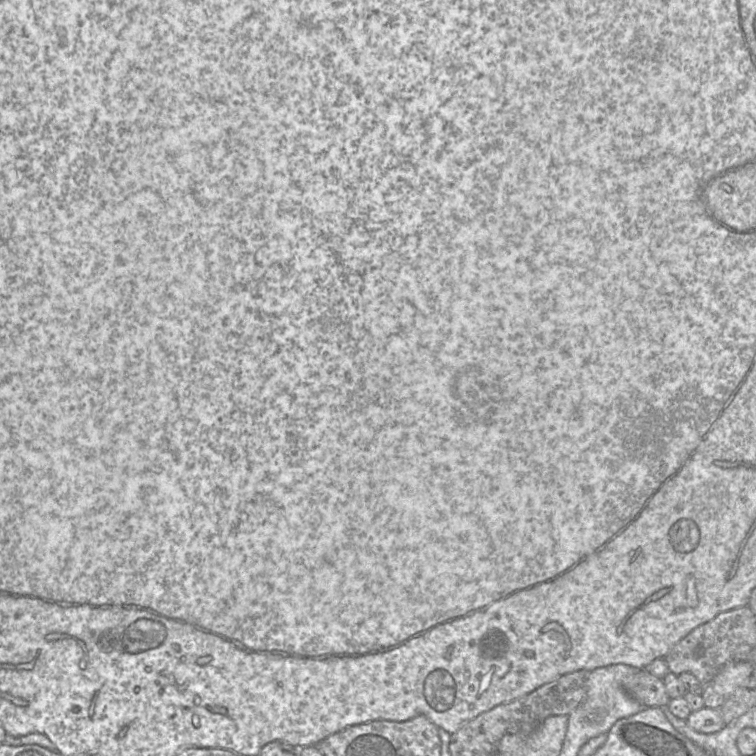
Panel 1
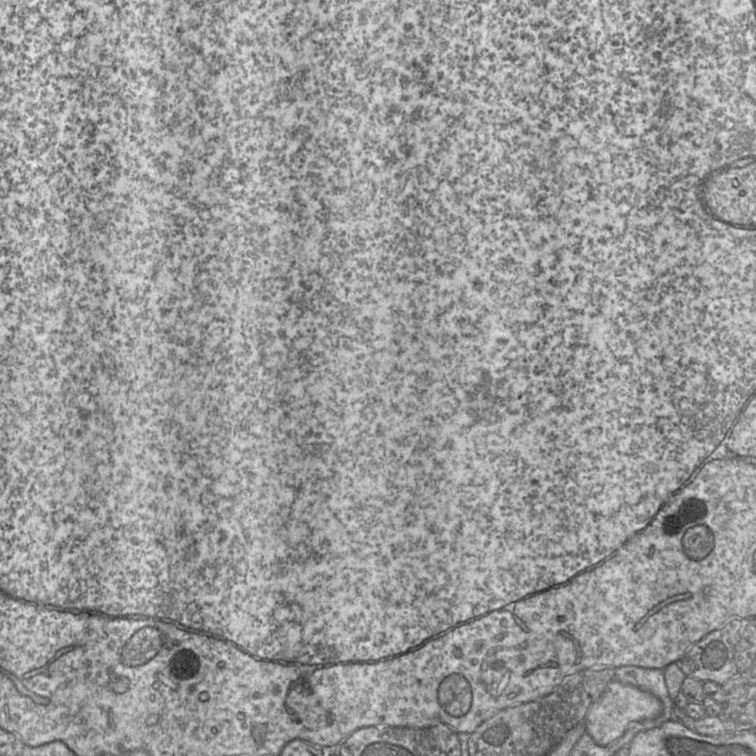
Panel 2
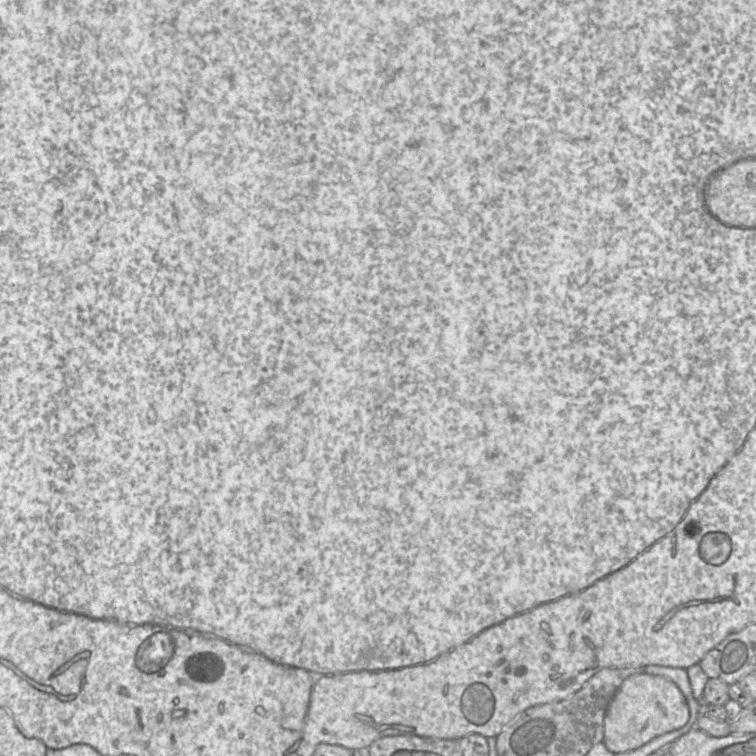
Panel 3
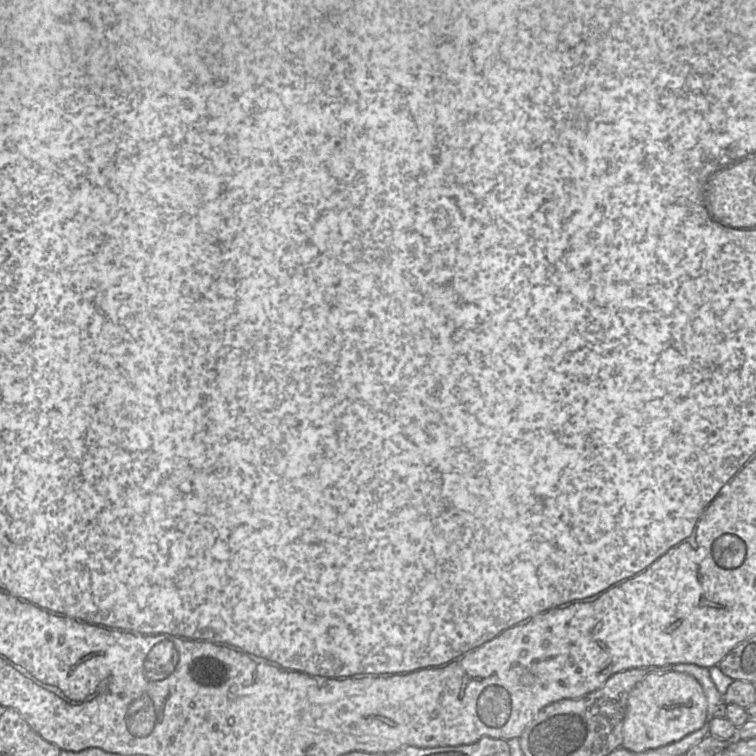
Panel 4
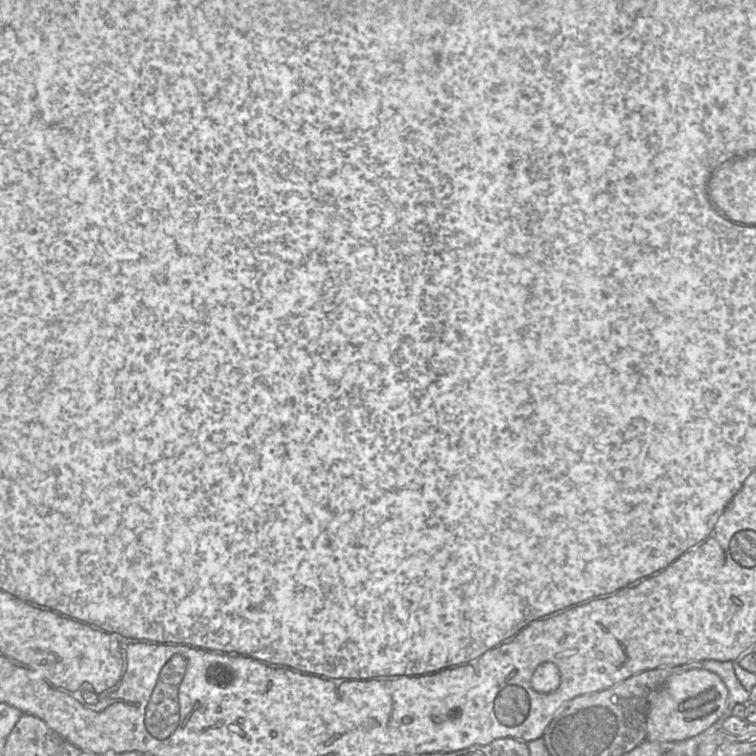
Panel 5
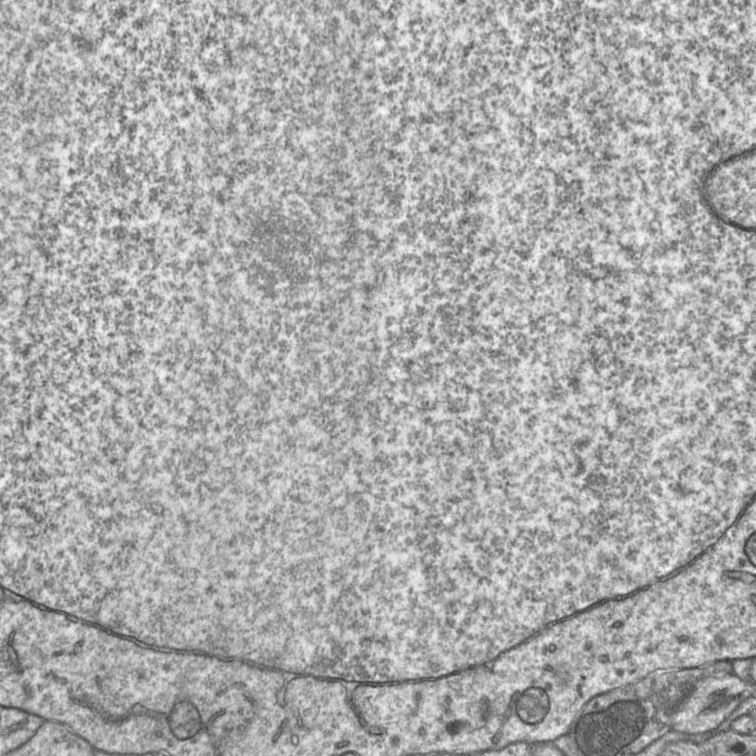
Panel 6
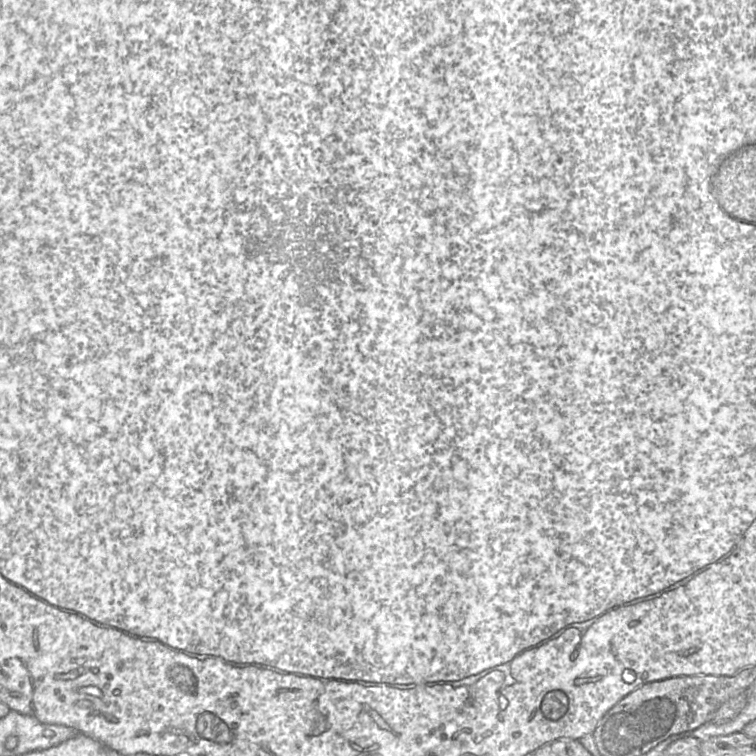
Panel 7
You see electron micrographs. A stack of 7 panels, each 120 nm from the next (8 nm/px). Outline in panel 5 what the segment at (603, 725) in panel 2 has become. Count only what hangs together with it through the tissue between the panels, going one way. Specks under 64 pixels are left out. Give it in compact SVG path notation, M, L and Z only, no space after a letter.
M691 669L670 676L652 695L647 714L646 740L682 741L697 736L724 714L728 695L722 679L705 669Z

